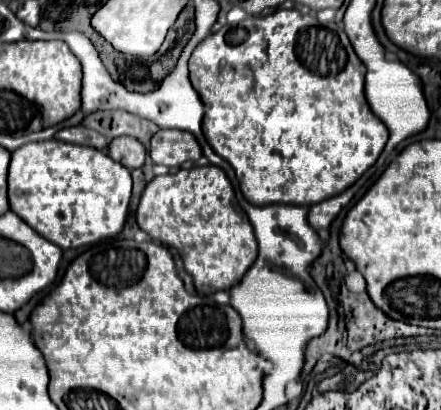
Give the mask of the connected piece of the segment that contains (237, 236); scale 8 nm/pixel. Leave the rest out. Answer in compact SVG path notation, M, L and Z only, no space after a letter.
M207 165L179 169L147 183L139 207L137 223L155 241L175 247L193 277L199 293L231 289L257 259L257 239L249 219L237 203L231 181L225 171Z

